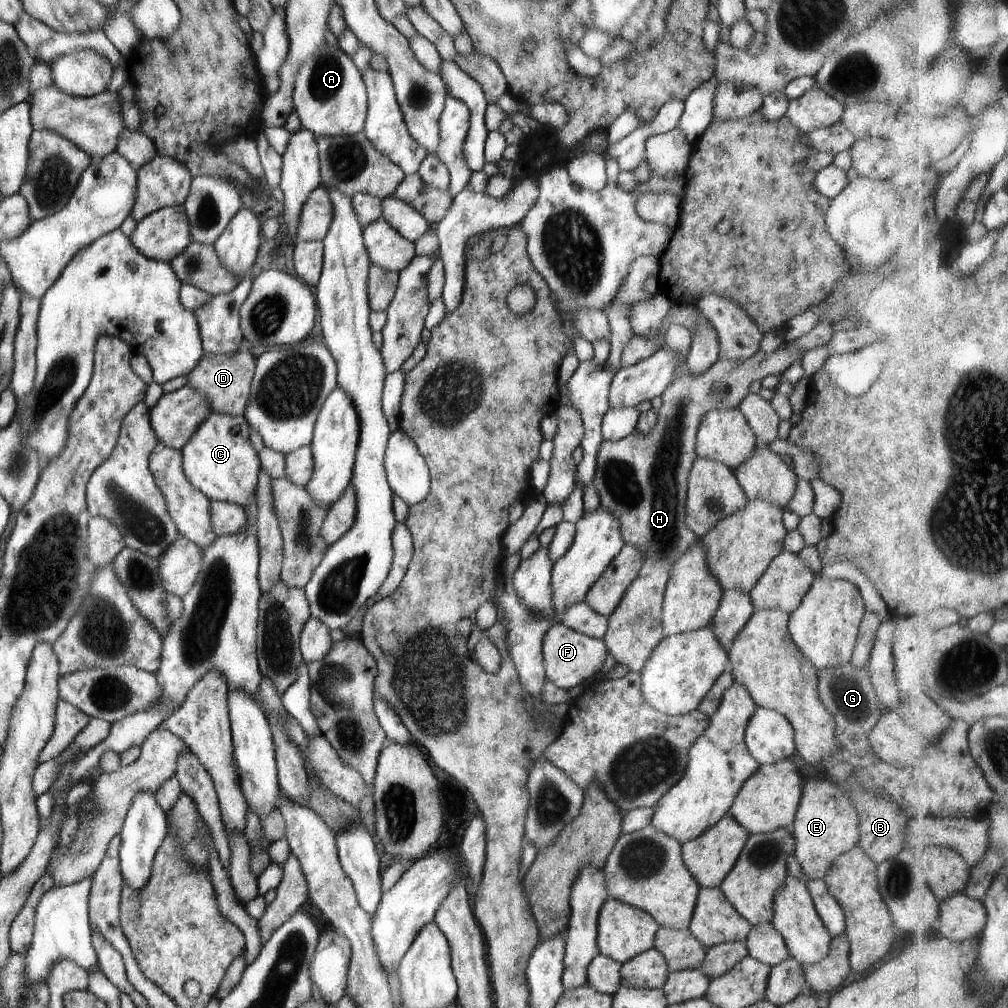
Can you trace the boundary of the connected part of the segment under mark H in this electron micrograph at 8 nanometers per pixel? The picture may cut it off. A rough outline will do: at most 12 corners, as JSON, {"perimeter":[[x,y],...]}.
{"perimeter":[[804,353],[687,365],[656,426],[600,446],[595,497],[644,554],[603,639],[630,672],[663,640],[700,420]]}

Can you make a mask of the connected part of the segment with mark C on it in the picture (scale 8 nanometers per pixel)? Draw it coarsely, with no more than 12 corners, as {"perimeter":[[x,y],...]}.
{"perimeter":[[210,414],[181,450],[186,480],[244,508],[258,452],[243,417]]}

